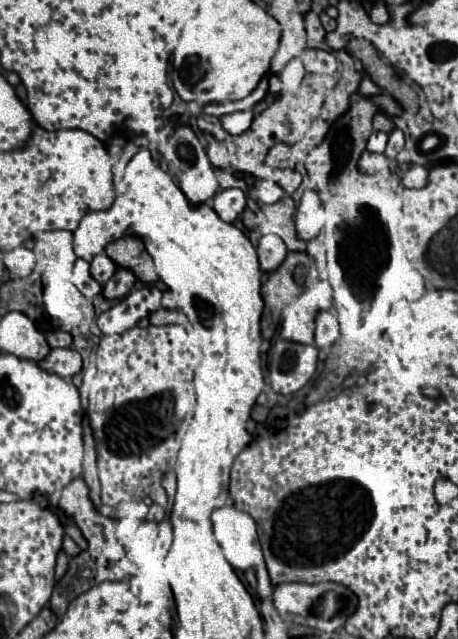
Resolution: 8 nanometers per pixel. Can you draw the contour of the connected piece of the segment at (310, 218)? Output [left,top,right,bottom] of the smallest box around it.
[295,191,325,241]

